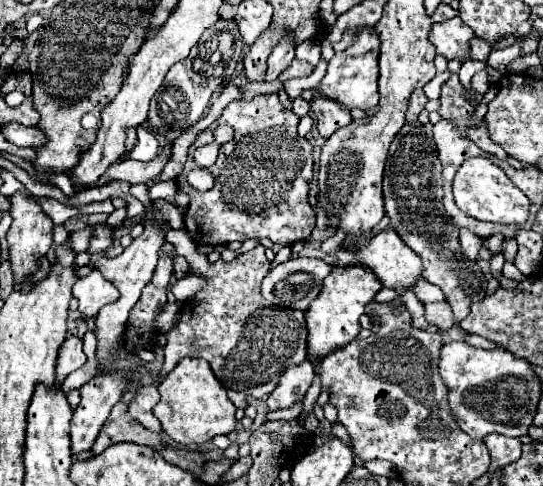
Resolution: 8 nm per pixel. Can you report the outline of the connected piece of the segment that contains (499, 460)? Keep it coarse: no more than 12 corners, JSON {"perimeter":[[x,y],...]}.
{"perimeter":[[490,433],[484,443],[494,467],[520,459],[520,437]]}

